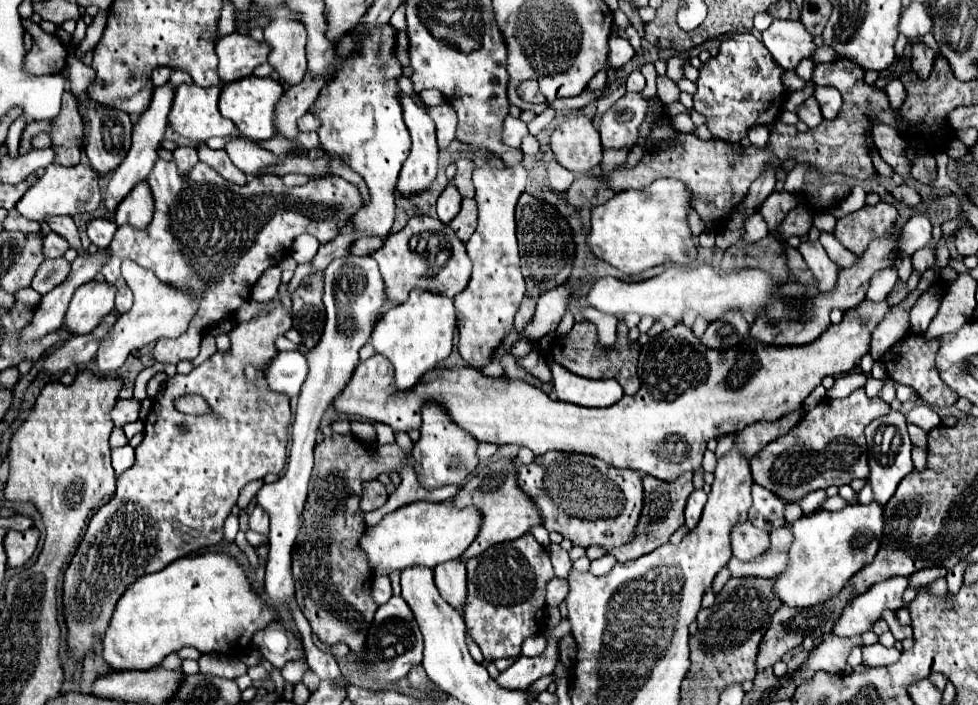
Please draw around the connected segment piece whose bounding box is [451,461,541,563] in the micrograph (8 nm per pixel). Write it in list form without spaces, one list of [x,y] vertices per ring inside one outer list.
[[[495,461],[495,463],[489,463],[469,483],[465,483],[463,489],[451,501],[453,507],[457,507],[457,509],[475,507],[481,513],[481,529],[479,529],[475,541],[471,543],[471,547],[467,547],[467,551],[459,557],[459,561],[465,563],[465,561],[469,561],[469,557],[477,557],[479,553],[483,553],[485,549],[489,549],[495,543],[517,539],[517,537],[525,535],[533,525],[541,523],[539,509],[517,487],[515,475],[517,475],[517,469],[515,469],[513,461]]]

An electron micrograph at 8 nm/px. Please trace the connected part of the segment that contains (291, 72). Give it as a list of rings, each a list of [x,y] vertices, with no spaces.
[[[275,17],[263,29],[265,41],[271,45],[269,63],[279,71],[279,75],[297,85],[307,73],[307,57],[305,57],[305,43],[307,33],[299,19],[289,17]]]

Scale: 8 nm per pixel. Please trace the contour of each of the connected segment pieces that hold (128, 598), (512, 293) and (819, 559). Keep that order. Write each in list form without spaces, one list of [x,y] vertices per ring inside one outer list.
[[[221,553],[183,557],[157,573],[139,577],[139,581],[135,581],[123,593],[123,597],[117,601],[115,613],[105,631],[101,657],[115,671],[121,669],[143,671],[143,669],[159,667],[169,653],[175,653],[181,647],[197,647],[201,653],[237,655],[249,645],[253,633],[263,629],[273,619],[275,619],[275,611],[265,607],[257,599],[257,595],[249,587],[243,569],[235,559]]]
[[[475,155],[473,157],[473,185],[475,185],[475,201],[479,207],[479,225],[475,229],[475,233],[471,235],[471,239],[465,243],[467,247],[467,255],[473,263],[473,273],[471,279],[467,283],[467,289],[463,289],[455,299],[455,309],[457,309],[457,327],[459,327],[459,353],[465,359],[467,365],[475,367],[475,369],[483,369],[489,359],[491,353],[499,347],[499,343],[503,341],[503,337],[511,331],[513,327],[513,317],[519,309],[519,303],[525,295],[525,281],[521,275],[521,267],[519,267],[519,251],[517,251],[517,237],[515,237],[515,205],[519,195],[525,191],[525,177],[527,171],[523,167],[523,163],[515,163],[509,167],[493,167],[489,163],[487,157],[483,155]]]
[[[873,501],[869,505],[847,505],[841,511],[817,511],[789,525],[793,543],[789,547],[787,569],[773,577],[773,591],[783,605],[811,607],[835,597],[847,581],[869,565],[879,549],[883,527],[883,509]]]

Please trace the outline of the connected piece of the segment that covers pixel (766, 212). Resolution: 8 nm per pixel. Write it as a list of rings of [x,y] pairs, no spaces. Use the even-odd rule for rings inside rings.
[[[775,191],[775,193],[777,195],[771,193],[765,199],[765,203],[759,207],[759,213],[763,215],[765,223],[769,225],[769,231],[775,231],[777,225],[783,221],[783,217],[789,213],[789,209],[799,205],[799,201],[793,193],[787,193],[787,191]]]

